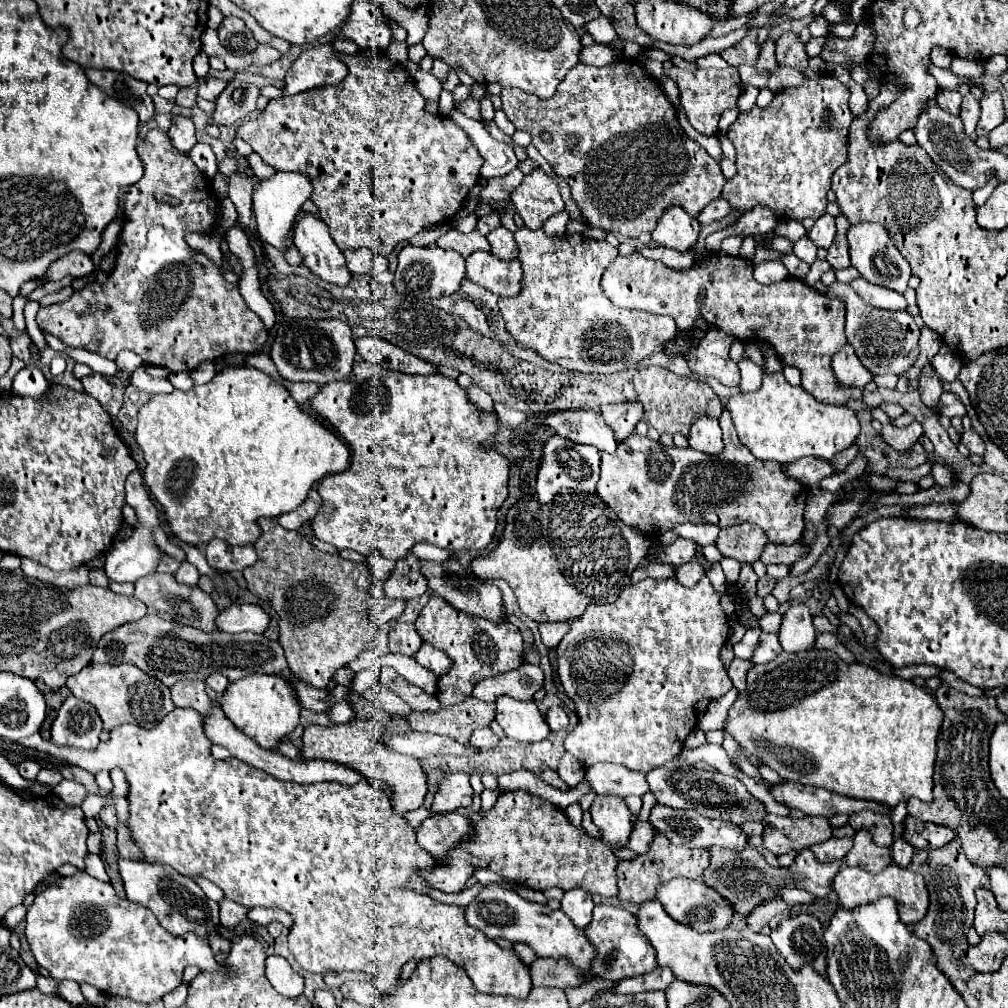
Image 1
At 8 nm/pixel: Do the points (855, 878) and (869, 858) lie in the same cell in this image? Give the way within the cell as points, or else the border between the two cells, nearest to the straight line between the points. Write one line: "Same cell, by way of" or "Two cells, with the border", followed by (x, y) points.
Two cells, with the border (845, 865), (858, 866), (877, 874), (881, 873), (885, 867), (888, 867), (892, 860)

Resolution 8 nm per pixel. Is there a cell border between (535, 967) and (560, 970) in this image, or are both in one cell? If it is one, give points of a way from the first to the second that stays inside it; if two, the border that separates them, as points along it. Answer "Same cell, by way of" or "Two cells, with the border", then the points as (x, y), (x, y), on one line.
Same cell, by way of (548, 965)

